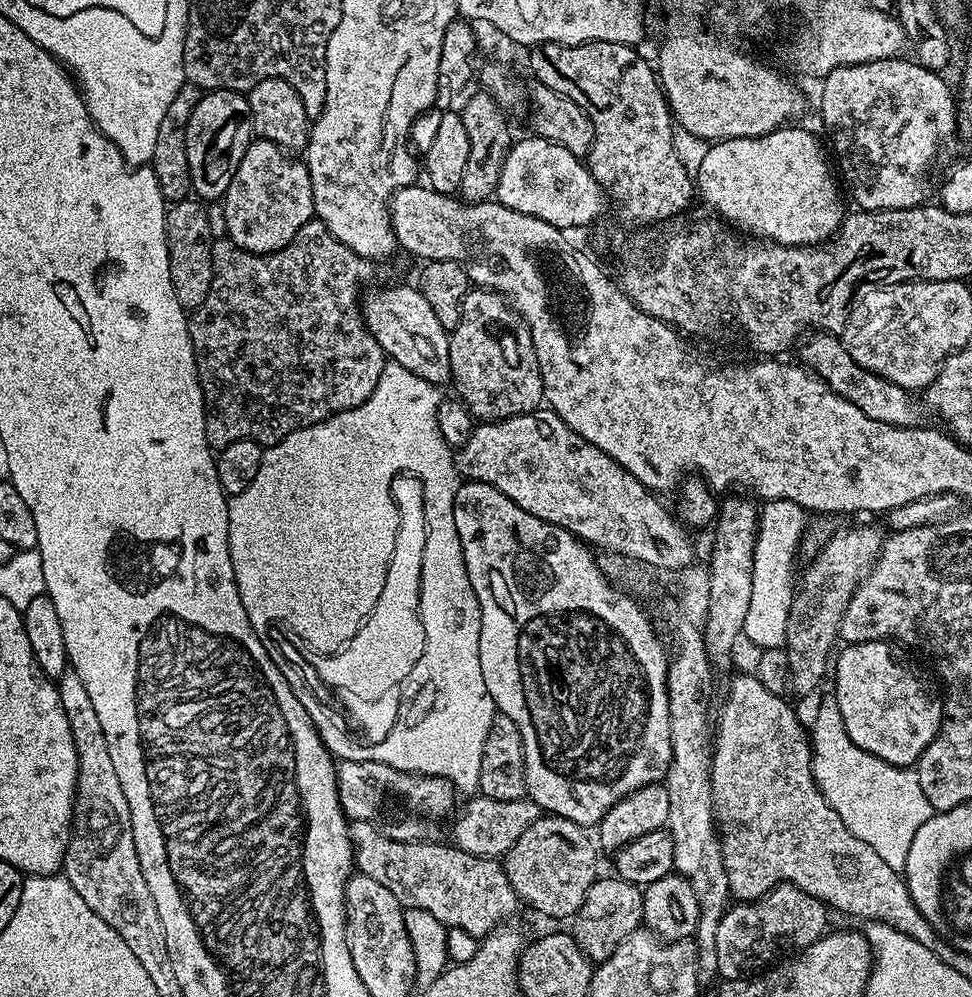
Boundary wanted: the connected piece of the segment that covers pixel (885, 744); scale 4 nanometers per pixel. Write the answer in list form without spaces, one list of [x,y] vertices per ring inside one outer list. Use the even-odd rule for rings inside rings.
[[[888,638],[841,647],[834,660],[834,699],[850,742],[900,768],[915,765],[944,720],[944,702],[908,657],[909,649]]]

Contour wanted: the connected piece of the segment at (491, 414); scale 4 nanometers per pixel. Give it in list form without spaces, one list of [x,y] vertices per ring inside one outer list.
[[[479,286],[466,294],[462,318],[448,337],[455,395],[480,422],[495,422],[535,412],[544,400],[544,383],[530,332],[498,292]]]

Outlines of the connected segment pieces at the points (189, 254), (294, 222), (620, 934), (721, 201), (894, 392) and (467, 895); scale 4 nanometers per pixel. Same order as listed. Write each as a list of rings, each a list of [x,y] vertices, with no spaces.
[[[199,199],[175,201],[166,211],[166,238],[170,254],[170,278],[174,282],[174,294],[186,310],[194,310],[206,302],[206,294],[212,289],[212,245],[208,208]]]
[[[253,139],[222,198],[227,239],[247,252],[277,252],[314,216],[314,190],[308,165],[269,140]]]
[[[598,878],[590,886],[582,906],[571,917],[570,931],[582,954],[593,962],[608,960],[614,950],[630,934],[637,931],[644,915],[643,891],[639,885],[628,883],[619,878],[604,880]]]
[[[792,126],[778,127],[765,136],[715,141],[709,147],[702,166],[698,166],[694,173],[694,184],[699,199],[701,196],[721,221],[727,222],[741,233],[749,232],[752,235],[749,237],[763,238],[774,244],[820,246],[831,241],[840,231],[846,207],[840,201],[840,188],[832,177],[833,165],[829,153],[826,148],[824,153],[819,138],[804,128],[788,127]]]
[[[819,330],[808,335],[803,337],[799,345],[799,348],[801,347],[799,363],[818,378],[822,378],[826,386],[834,390],[834,394],[846,398],[846,402],[854,402],[854,406],[858,406],[858,410],[862,410],[866,418],[886,422],[895,428],[918,428],[925,423],[925,405],[917,397],[916,401],[912,397],[915,395],[909,389],[898,386],[881,376],[875,376],[870,370],[858,366],[858,362],[854,362],[854,358],[850,358],[850,354],[844,349],[839,335]]]
[[[358,820],[351,825],[350,831],[352,834],[352,846],[354,849],[354,864],[357,869],[363,875],[373,876],[378,882],[382,882],[382,886],[386,886],[386,890],[390,890],[390,894],[394,894],[394,898],[398,898],[398,902],[404,905],[405,909],[421,908],[426,910],[430,914],[434,914],[434,918],[438,918],[438,922],[442,922],[445,928],[461,928],[466,930],[466,934],[475,936],[477,938],[483,938],[489,934],[495,933],[496,929],[501,927],[516,912],[516,904],[518,905],[518,897],[514,889],[510,886],[508,881],[508,875],[504,873],[504,865],[499,859],[488,859],[486,857],[472,856],[470,853],[464,852],[457,846],[453,846],[451,843],[447,844],[416,844],[420,842],[409,842],[406,840],[397,840],[395,835],[389,834],[388,836],[384,832],[379,832],[376,829],[375,823],[367,820]]]

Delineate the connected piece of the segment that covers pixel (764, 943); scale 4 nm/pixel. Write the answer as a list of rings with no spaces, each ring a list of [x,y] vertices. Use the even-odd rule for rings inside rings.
[[[777,884],[757,900],[736,902],[724,913],[718,922],[718,976],[721,981],[743,980],[749,974],[759,973],[797,952],[809,948],[829,931],[829,909],[818,898],[806,894],[797,884]]]

